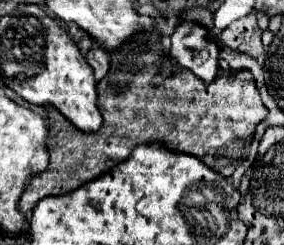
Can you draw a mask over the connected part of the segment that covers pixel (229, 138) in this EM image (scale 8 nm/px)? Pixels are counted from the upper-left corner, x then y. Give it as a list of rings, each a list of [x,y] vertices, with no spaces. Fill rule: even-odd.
[[[158,28],[144,30],[132,42],[126,42],[110,54],[110,70],[100,80],[100,112],[104,124],[96,134],[76,132],[58,110],[48,106],[50,128],[46,148],[50,152],[50,164],[26,186],[18,202],[22,214],[30,214],[36,202],[46,196],[68,194],[108,172],[138,144],[160,142],[172,152],[196,156],[224,178],[232,176],[234,170],[244,164],[254,128],[268,116],[252,74],[248,70],[236,74],[232,70],[220,70],[218,78],[206,84],[190,70],[176,64],[174,74],[166,78],[162,86],[152,86],[150,82],[164,56],[168,56],[168,52],[160,40]]]

